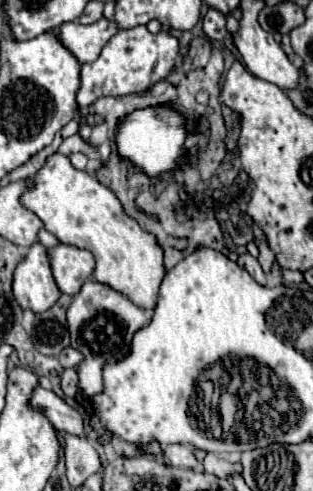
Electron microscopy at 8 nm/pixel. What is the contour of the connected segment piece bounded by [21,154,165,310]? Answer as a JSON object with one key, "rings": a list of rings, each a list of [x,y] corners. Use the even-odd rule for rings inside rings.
{"rings":[[[53,154],[47,158],[45,166],[37,172],[35,176],[35,188],[33,190],[27,190],[23,196],[21,196],[21,202],[25,208],[29,208],[31,212],[35,212],[45,228],[57,236],[59,242],[63,244],[71,244],[71,246],[77,246],[77,248],[85,248],[89,250],[93,256],[95,256],[95,272],[93,272],[93,278],[101,284],[107,284],[111,286],[113,290],[121,292],[123,296],[127,296],[135,306],[139,308],[155,308],[157,306],[157,292],[159,292],[159,286],[163,282],[163,276],[165,276],[165,266],[163,266],[163,248],[159,246],[157,238],[143,230],[135,218],[131,218],[119,198],[111,192],[111,188],[103,186],[97,178],[89,176],[87,172],[81,172],[81,170],[75,170],[69,162],[67,156],[61,156],[61,154]]]}

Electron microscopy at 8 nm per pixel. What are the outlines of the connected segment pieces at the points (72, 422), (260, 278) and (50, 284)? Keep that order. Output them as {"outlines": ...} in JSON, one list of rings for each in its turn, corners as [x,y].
{"outlines":[[[[41,386],[35,388],[31,406],[35,410],[41,410],[59,432],[65,430],[75,436],[85,436],[81,414],[73,406],[69,406],[63,398],[59,398],[53,390],[45,390]]],[[[243,254],[243,256],[239,256],[237,264],[239,264],[241,268],[245,268],[259,284],[265,284],[265,274],[263,274],[263,270],[261,270],[257,258],[253,258],[251,254]]],[[[35,242],[25,260],[13,272],[13,296],[23,310],[41,314],[61,296],[47,258],[47,248]]]]}

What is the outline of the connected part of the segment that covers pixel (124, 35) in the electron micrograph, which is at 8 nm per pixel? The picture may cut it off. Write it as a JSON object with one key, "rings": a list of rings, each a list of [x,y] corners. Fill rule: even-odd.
{"rings":[[[147,26],[131,28],[127,32],[119,30],[107,42],[101,56],[95,62],[81,66],[81,86],[77,90],[77,106],[87,108],[89,104],[95,104],[99,98],[105,98],[105,96],[125,96],[125,94],[147,92],[157,82],[165,80],[171,74],[177,58],[179,58],[179,44],[167,32],[151,34]]]}

